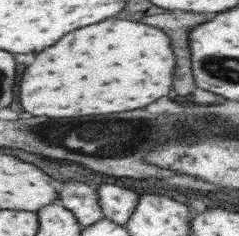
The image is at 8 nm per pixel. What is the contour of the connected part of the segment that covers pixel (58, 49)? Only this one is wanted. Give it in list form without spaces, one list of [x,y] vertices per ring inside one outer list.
[[[108,18],[38,52],[36,62],[26,66],[20,80],[20,102],[26,112],[50,118],[138,110],[170,92],[174,66],[176,56],[168,34],[142,22]]]

